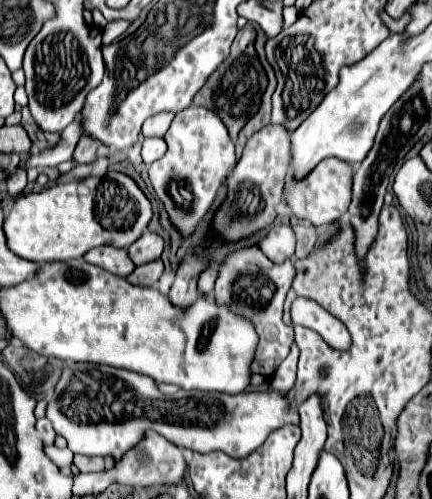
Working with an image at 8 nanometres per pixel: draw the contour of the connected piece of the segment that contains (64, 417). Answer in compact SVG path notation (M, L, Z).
M68 363L64 367L54 397L48 403L46 417L52 421L54 431L68 441L68 449L72 449L72 453L100 455L100 457L112 455L116 461L144 437L146 429L158 431L178 447L186 447L198 453L224 451L230 457L242 459L248 457L252 451L256 451L272 431L288 423L292 425L300 423L298 407L294 405L294 397L290 393L282 395L274 389L266 389L260 393L242 391L240 395L206 393L206 391L176 391L174 395L162 395L156 383L146 375L108 367L108 365L100 367L94 363Z

